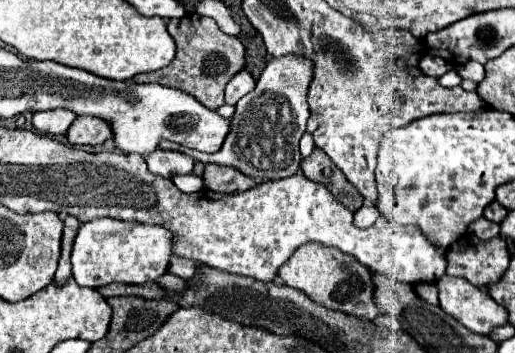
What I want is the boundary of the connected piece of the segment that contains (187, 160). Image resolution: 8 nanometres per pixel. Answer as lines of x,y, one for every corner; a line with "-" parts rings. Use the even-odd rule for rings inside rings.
156,149
154,153
148,153
144,161
152,173
162,175
166,179
172,179
174,175
188,175
192,173
194,167
194,159
190,155
180,151
164,151
164,149

